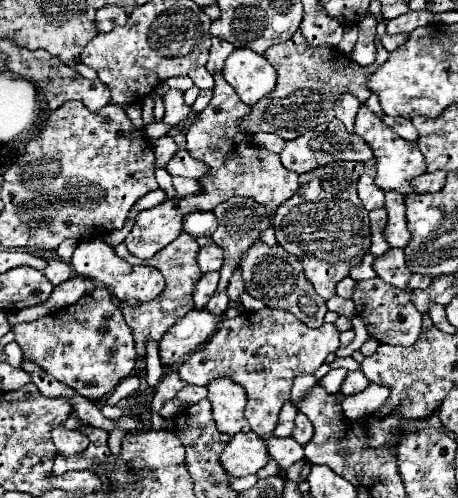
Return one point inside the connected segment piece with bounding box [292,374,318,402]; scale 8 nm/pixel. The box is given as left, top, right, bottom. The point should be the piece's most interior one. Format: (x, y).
(304, 382)

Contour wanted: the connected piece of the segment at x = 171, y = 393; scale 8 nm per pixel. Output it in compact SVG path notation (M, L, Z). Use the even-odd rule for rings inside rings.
M176 370L164 374L164 378L160 380L160 384L156 386L156 394L154 394L154 400L152 400L152 412L158 412L166 400L174 398L182 388L186 386L186 382L178 376Z

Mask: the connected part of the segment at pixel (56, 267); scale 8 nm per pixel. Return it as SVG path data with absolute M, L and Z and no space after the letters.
M50 260L50 262L46 264L46 268L44 268L44 276L46 276L54 286L58 286L58 284L66 282L66 280L72 276L72 270L70 270L70 264L66 264L66 262L62 262L62 260Z

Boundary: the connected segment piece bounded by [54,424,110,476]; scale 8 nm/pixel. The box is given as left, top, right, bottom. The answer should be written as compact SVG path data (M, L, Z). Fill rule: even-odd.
M82 424L82 432L90 438L90 446L76 454L76 456L56 456L54 460L54 474L62 476L70 470L92 470L96 464L104 464L104 458L108 458L110 448L108 448L108 432L104 430L92 430Z

